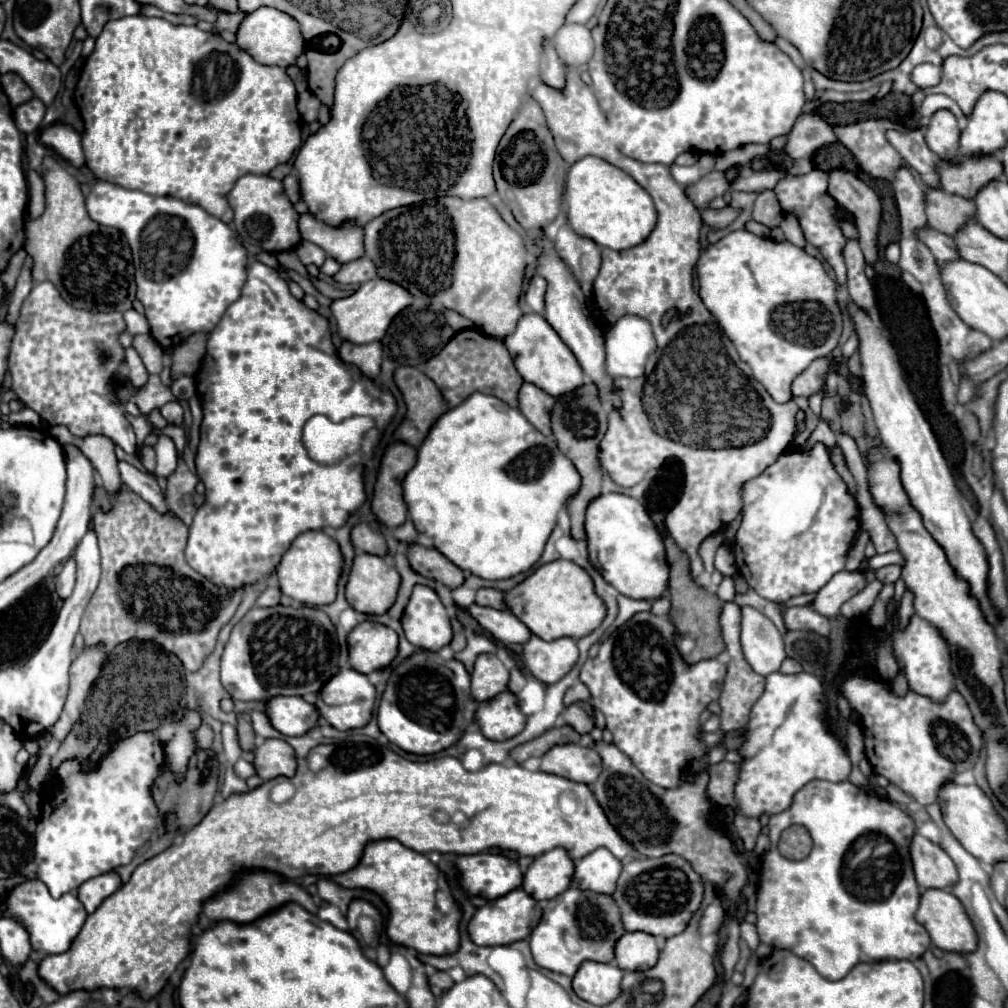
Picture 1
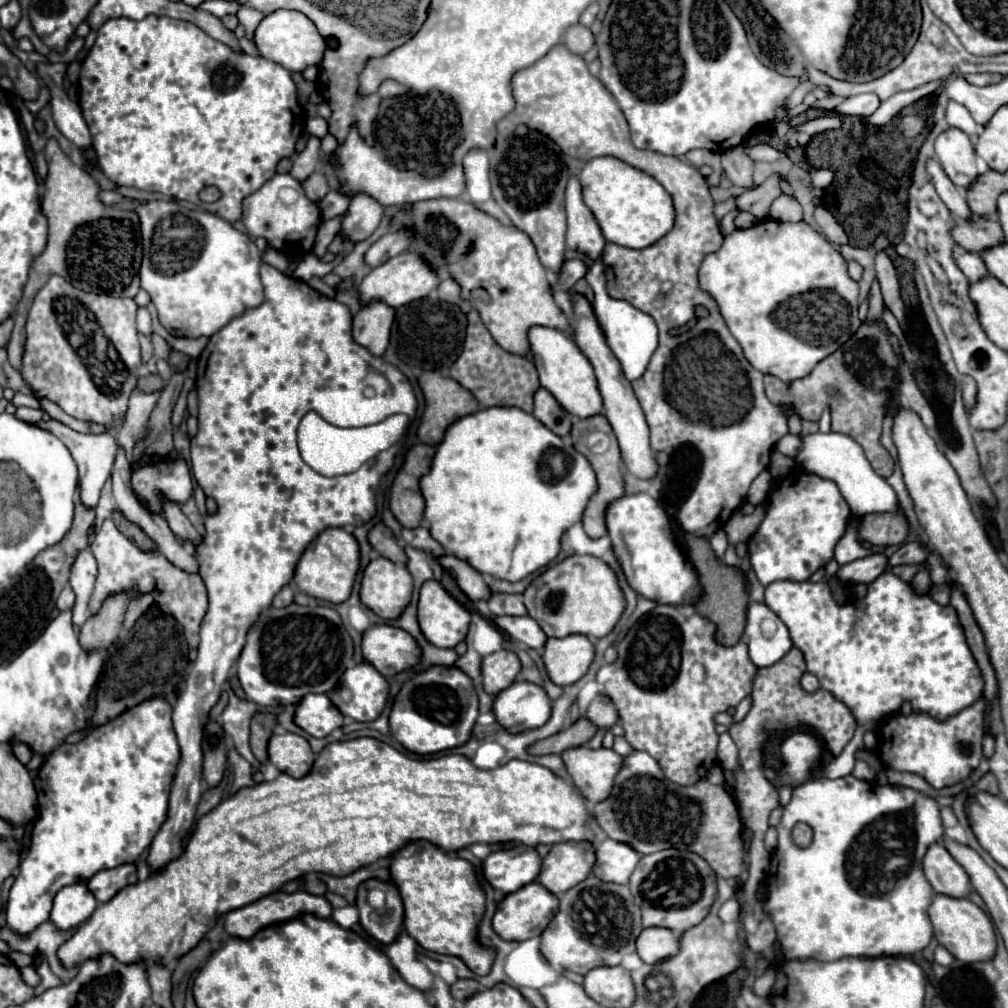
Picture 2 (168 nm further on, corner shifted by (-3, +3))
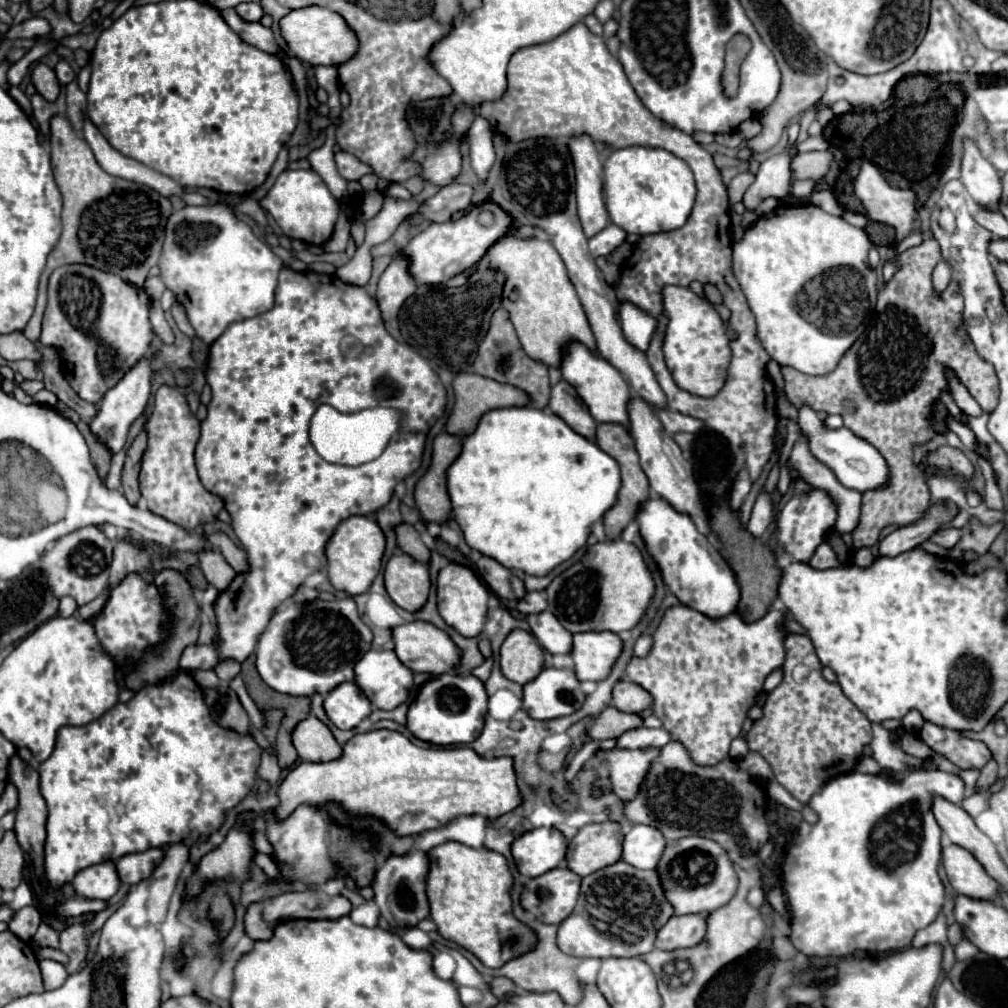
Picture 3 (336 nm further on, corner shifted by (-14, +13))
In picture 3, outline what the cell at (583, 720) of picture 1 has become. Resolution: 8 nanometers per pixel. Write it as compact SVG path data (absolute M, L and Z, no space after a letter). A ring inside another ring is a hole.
M619 681L613 689L613 705L625 713L641 713L653 705L653 695L633 681Z

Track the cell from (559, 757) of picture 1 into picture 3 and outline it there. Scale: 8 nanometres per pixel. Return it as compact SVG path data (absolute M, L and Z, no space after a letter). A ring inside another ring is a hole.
M659 747L647 749L607 749L599 751L597 757L605 759L609 765L609 779L613 785L613 793L623 801L635 799L639 787L651 767L651 763L659 757Z

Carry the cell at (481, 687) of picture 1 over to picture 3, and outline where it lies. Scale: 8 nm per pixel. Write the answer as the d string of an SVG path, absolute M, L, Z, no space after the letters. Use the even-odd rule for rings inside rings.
M513 629L501 645L501 671L515 683L533 681L545 667L545 655L539 641L523 631Z

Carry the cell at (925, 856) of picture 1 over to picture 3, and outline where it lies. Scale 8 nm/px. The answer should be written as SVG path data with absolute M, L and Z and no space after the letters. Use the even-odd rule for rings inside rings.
M949 845L943 849L943 867L951 887L965 897L993 901L999 893L999 883L987 875L983 865L963 847Z

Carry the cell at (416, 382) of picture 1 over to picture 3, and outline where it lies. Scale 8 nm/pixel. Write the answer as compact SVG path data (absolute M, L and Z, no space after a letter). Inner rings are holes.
M459 373L453 379L453 391L455 391L455 407L453 413L447 421L447 433L451 435L459 435L459 437L469 437L479 419L493 409L503 409L503 407L527 407L531 403L531 399L527 401L525 391L511 387L511 385L503 385L503 383L495 383L493 379L483 379L481 375L471 375L471 373Z

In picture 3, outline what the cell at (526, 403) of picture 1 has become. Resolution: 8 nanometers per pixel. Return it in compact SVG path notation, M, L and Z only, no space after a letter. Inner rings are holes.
M565 379L559 381L553 389L551 389L551 399L549 399L549 409L559 415L575 433L583 435L585 439L595 441L595 429L597 423L591 417L587 405L583 403L583 399L577 395L575 387L571 383L567 383Z

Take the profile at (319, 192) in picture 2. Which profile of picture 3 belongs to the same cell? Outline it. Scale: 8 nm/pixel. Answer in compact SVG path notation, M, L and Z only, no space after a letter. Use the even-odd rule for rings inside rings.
M345 151L335 153L335 163L337 163L337 169L339 169L341 177L345 177L347 181L359 179L359 177L363 177L365 173L373 173L373 169L371 169L367 163L359 161L355 155L345 153Z

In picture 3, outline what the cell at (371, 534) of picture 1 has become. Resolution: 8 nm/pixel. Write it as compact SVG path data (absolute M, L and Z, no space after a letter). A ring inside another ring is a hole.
M399 525L397 529L397 543L399 543L399 547L407 553L407 555L411 555L413 559L417 559L417 561L421 561L421 563L429 563L429 559L431 559L431 551L429 551L429 547L421 541L421 537L419 537L419 533L415 531L415 527L413 525Z

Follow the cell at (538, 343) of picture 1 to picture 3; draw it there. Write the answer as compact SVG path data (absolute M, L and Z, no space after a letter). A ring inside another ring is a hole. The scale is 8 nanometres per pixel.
M575 341L569 345L569 351L563 359L561 375L579 391L579 397L585 401L597 423L617 423L629 427L629 413L627 413L627 403L631 401L629 385L623 379L623 375L615 367L611 367L603 357L591 353L585 345Z

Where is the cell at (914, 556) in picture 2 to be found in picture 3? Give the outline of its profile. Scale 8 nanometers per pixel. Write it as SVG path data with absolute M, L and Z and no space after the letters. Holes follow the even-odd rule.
M949 527L949 529L941 529L941 531L937 531L937 533L931 537L931 541L937 543L937 545L941 545L941 547L945 547L945 549L953 549L953 547L957 545L959 537L961 537L959 529Z

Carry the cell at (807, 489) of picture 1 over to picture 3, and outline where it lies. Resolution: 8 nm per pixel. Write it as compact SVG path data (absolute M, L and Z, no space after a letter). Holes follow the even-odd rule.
M799 479L793 499L783 507L777 521L777 535L779 535L779 543L783 551L791 553L801 563L809 561L811 555L815 553L815 547L825 539L827 529L835 525L835 517L837 517L837 511L835 511L833 501L827 497L827 493Z

